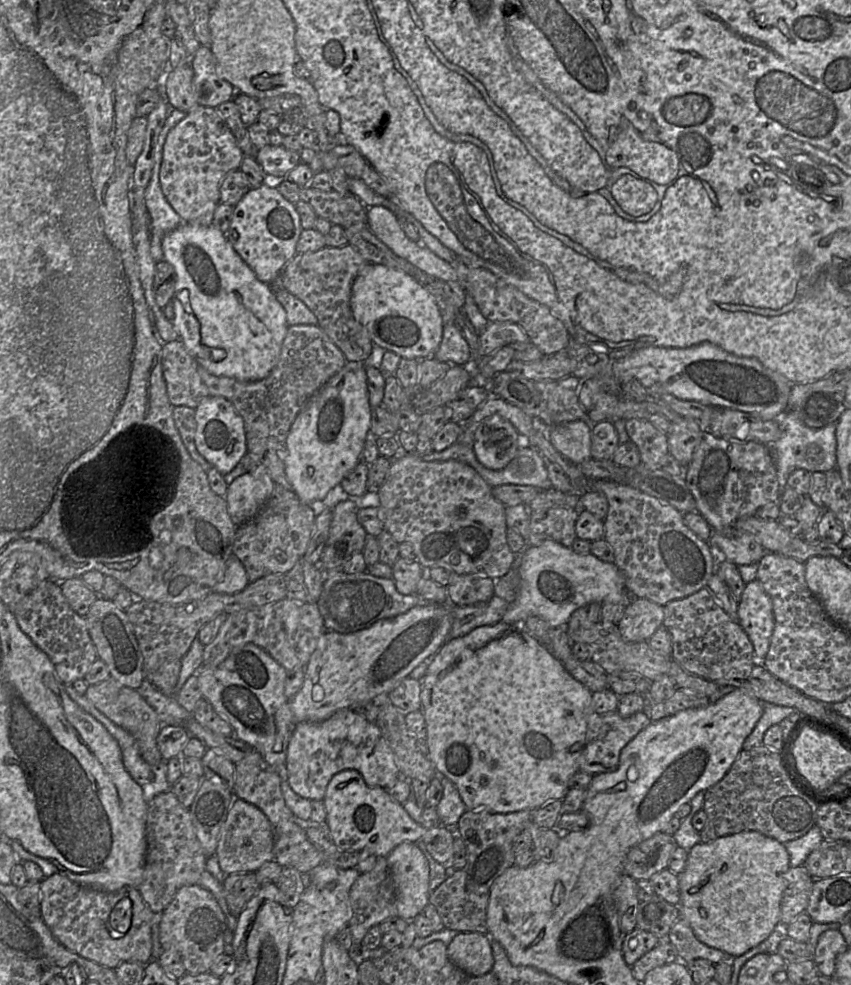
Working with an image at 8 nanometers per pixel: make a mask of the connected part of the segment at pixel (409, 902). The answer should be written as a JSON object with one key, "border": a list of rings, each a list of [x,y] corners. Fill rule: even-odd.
{"border":[[[411,842],[397,845],[386,860],[394,886],[397,916],[413,921],[429,904],[428,861],[422,850]]]}

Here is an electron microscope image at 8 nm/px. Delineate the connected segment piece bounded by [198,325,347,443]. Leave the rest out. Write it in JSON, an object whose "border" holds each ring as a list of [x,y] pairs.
{"border":[[[293,325],[288,327],[279,360],[266,378],[243,382],[212,375],[201,366],[198,366],[198,374],[210,396],[225,398],[233,404],[244,421],[246,435],[273,437],[284,443],[295,418],[307,401],[346,362],[342,351],[318,325]]]}

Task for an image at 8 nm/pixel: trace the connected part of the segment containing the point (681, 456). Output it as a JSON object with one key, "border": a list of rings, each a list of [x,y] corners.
{"border":[[[681,418],[679,422],[671,424],[671,431],[668,434],[669,453],[683,468],[691,462],[703,434],[698,423],[686,418]]]}

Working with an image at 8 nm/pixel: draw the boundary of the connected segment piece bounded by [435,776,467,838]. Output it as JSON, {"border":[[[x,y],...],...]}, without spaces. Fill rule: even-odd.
{"border":[[[440,776],[443,795],[435,807],[439,816],[440,825],[445,826],[454,838],[460,838],[456,826],[461,815],[467,811],[455,785],[446,777]]]}

